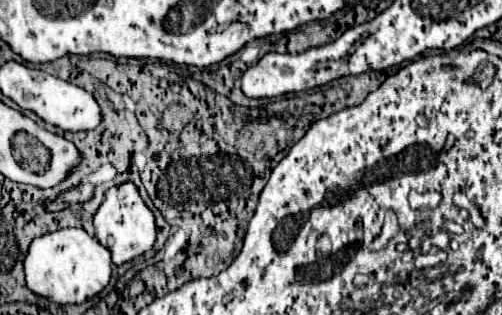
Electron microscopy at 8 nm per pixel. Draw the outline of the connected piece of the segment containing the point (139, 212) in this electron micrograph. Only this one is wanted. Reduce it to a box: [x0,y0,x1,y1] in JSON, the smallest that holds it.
[93,180,157,264]

